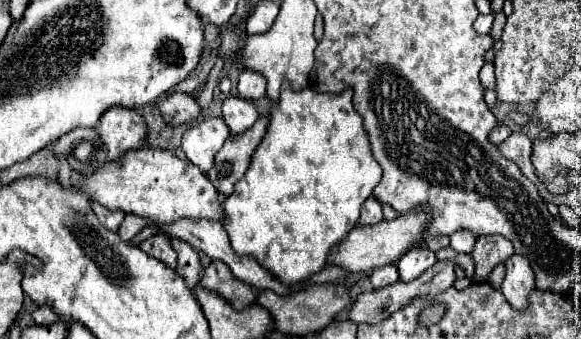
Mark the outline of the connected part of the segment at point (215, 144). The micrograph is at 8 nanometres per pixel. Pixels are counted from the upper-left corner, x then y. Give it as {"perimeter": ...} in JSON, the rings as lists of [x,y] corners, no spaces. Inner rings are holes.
{"perimeter":[[[205,119],[183,135],[183,151],[187,159],[197,165],[203,175],[207,175],[213,167],[215,155],[225,145],[229,135],[229,127],[223,119]]]}

